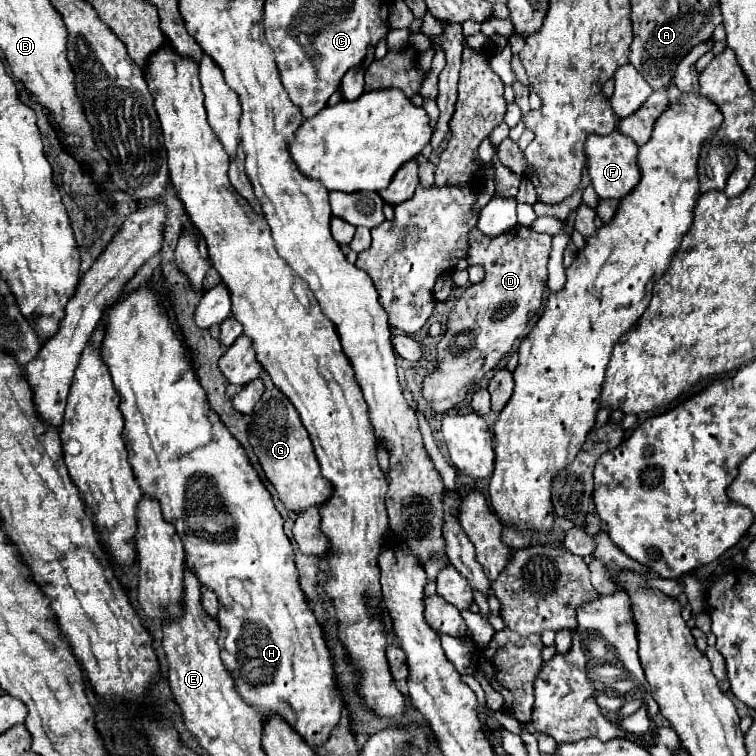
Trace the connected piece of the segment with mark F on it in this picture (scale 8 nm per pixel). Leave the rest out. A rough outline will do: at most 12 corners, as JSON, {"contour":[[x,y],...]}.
{"contour":[[613,130],[585,142],[591,186],[619,200],[641,178],[637,144]]}

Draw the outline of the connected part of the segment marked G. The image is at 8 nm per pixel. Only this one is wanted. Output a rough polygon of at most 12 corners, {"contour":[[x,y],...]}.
{"contour":[[279,388],[249,424],[267,480],[289,512],[331,496],[309,434]]}

